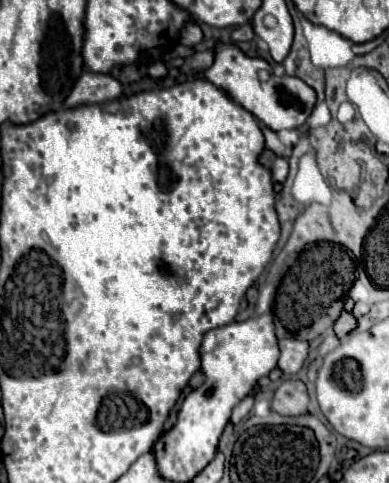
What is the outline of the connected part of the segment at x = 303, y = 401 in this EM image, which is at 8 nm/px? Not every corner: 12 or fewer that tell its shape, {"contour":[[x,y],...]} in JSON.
{"contour":[[299,379],[283,381],[271,401],[281,415],[307,411],[309,395]]}

